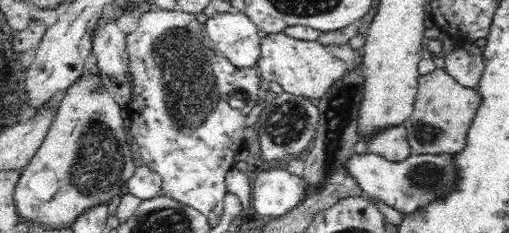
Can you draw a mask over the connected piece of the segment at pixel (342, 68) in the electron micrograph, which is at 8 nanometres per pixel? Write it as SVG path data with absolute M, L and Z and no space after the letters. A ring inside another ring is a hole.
M282 32L261 39L256 69L260 78L278 83L284 93L317 101L328 92L328 88L344 80L349 72L362 64L362 49L352 48L348 43L323 45L320 41L298 40Z

